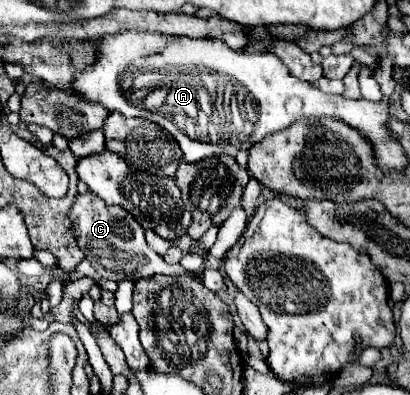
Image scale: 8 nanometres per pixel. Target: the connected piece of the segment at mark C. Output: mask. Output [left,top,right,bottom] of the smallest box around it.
[70,192,186,282]

